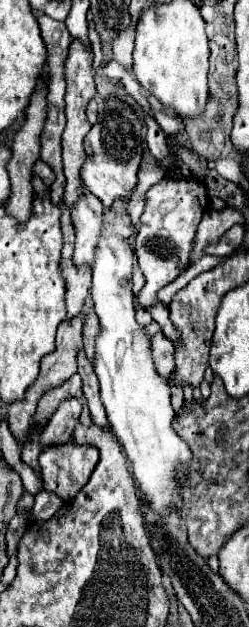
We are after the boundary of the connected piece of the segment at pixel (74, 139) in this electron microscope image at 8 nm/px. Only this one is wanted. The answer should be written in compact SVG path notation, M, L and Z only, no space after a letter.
M79 41L71 43L69 49L69 59L65 65L65 79L67 79L67 93L65 93L65 101L67 101L67 129L63 131L63 173L65 173L65 193L61 199L63 209L71 211L71 207L77 201L77 187L81 183L81 167L87 159L85 155L85 137L91 131L91 123L87 119L87 103L95 97L95 83L93 83L93 67L91 67L93 55L87 53L85 45Z

